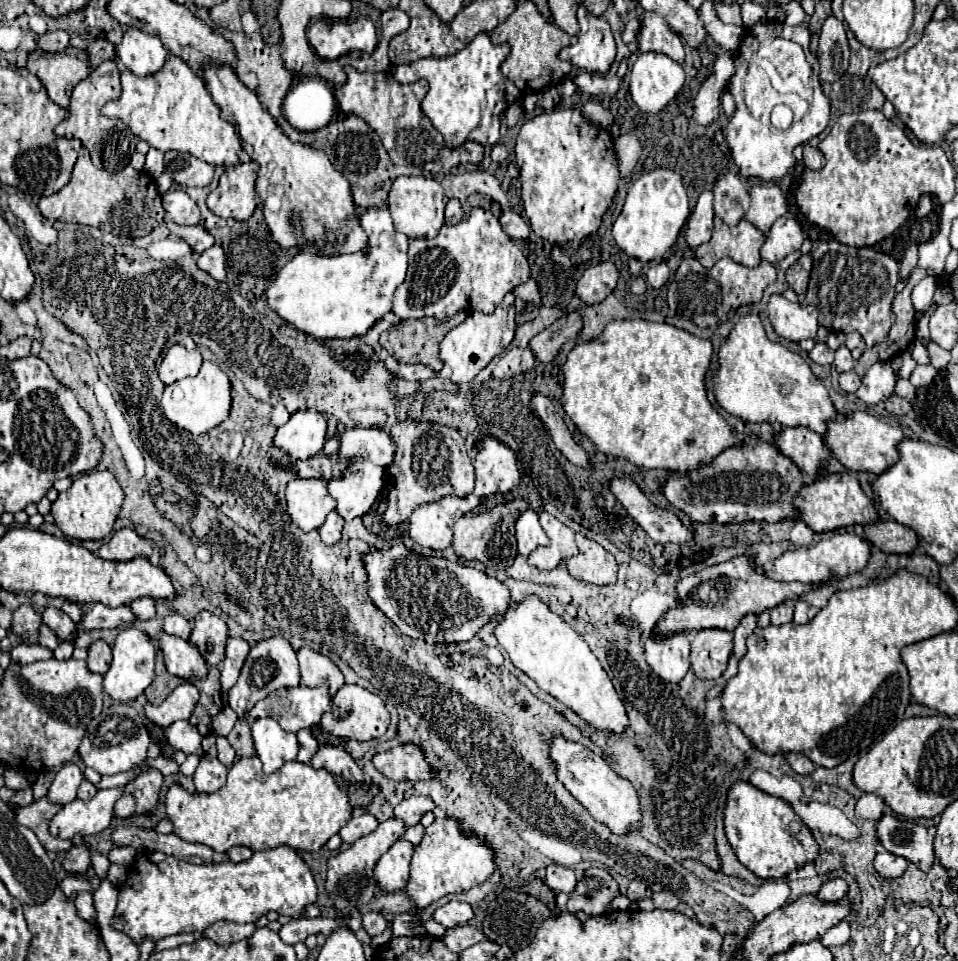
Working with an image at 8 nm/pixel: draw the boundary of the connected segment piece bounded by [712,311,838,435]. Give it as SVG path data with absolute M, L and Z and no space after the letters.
M744 313L740 315L738 323L734 325L734 329L730 331L730 335L726 337L724 345L718 351L718 361L712 373L714 379L714 395L716 401L722 409L726 409L730 415L740 417L744 421L750 423L780 423L782 427L808 427L820 435L826 433L826 421L828 419L836 419L836 409L828 397L826 387L822 385L822 381L812 373L812 369L808 367L808 363L794 351L790 351L788 347L784 347L778 341L770 341L766 337L766 331L762 327L762 321L756 313Z

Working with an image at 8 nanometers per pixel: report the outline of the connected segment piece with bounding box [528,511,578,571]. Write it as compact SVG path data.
M542 511L540 513L540 525L546 531L550 543L546 547L538 547L530 553L528 561L530 565L538 569L554 569L558 567L566 557L572 557L578 553L578 547L574 543L574 531L566 527L562 521L558 521L554 515Z

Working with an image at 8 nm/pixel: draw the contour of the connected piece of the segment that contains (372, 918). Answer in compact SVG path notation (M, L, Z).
M370 911L370 913L364 913L362 915L362 921L364 921L364 929L370 937L376 937L380 933L386 931L388 927L388 919L386 919L386 913L384 911Z

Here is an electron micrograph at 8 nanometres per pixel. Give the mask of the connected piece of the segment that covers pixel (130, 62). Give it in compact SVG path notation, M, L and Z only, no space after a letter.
M128 29L124 31L124 39L118 45L118 59L136 77L146 77L158 73L164 67L168 51L156 35Z

